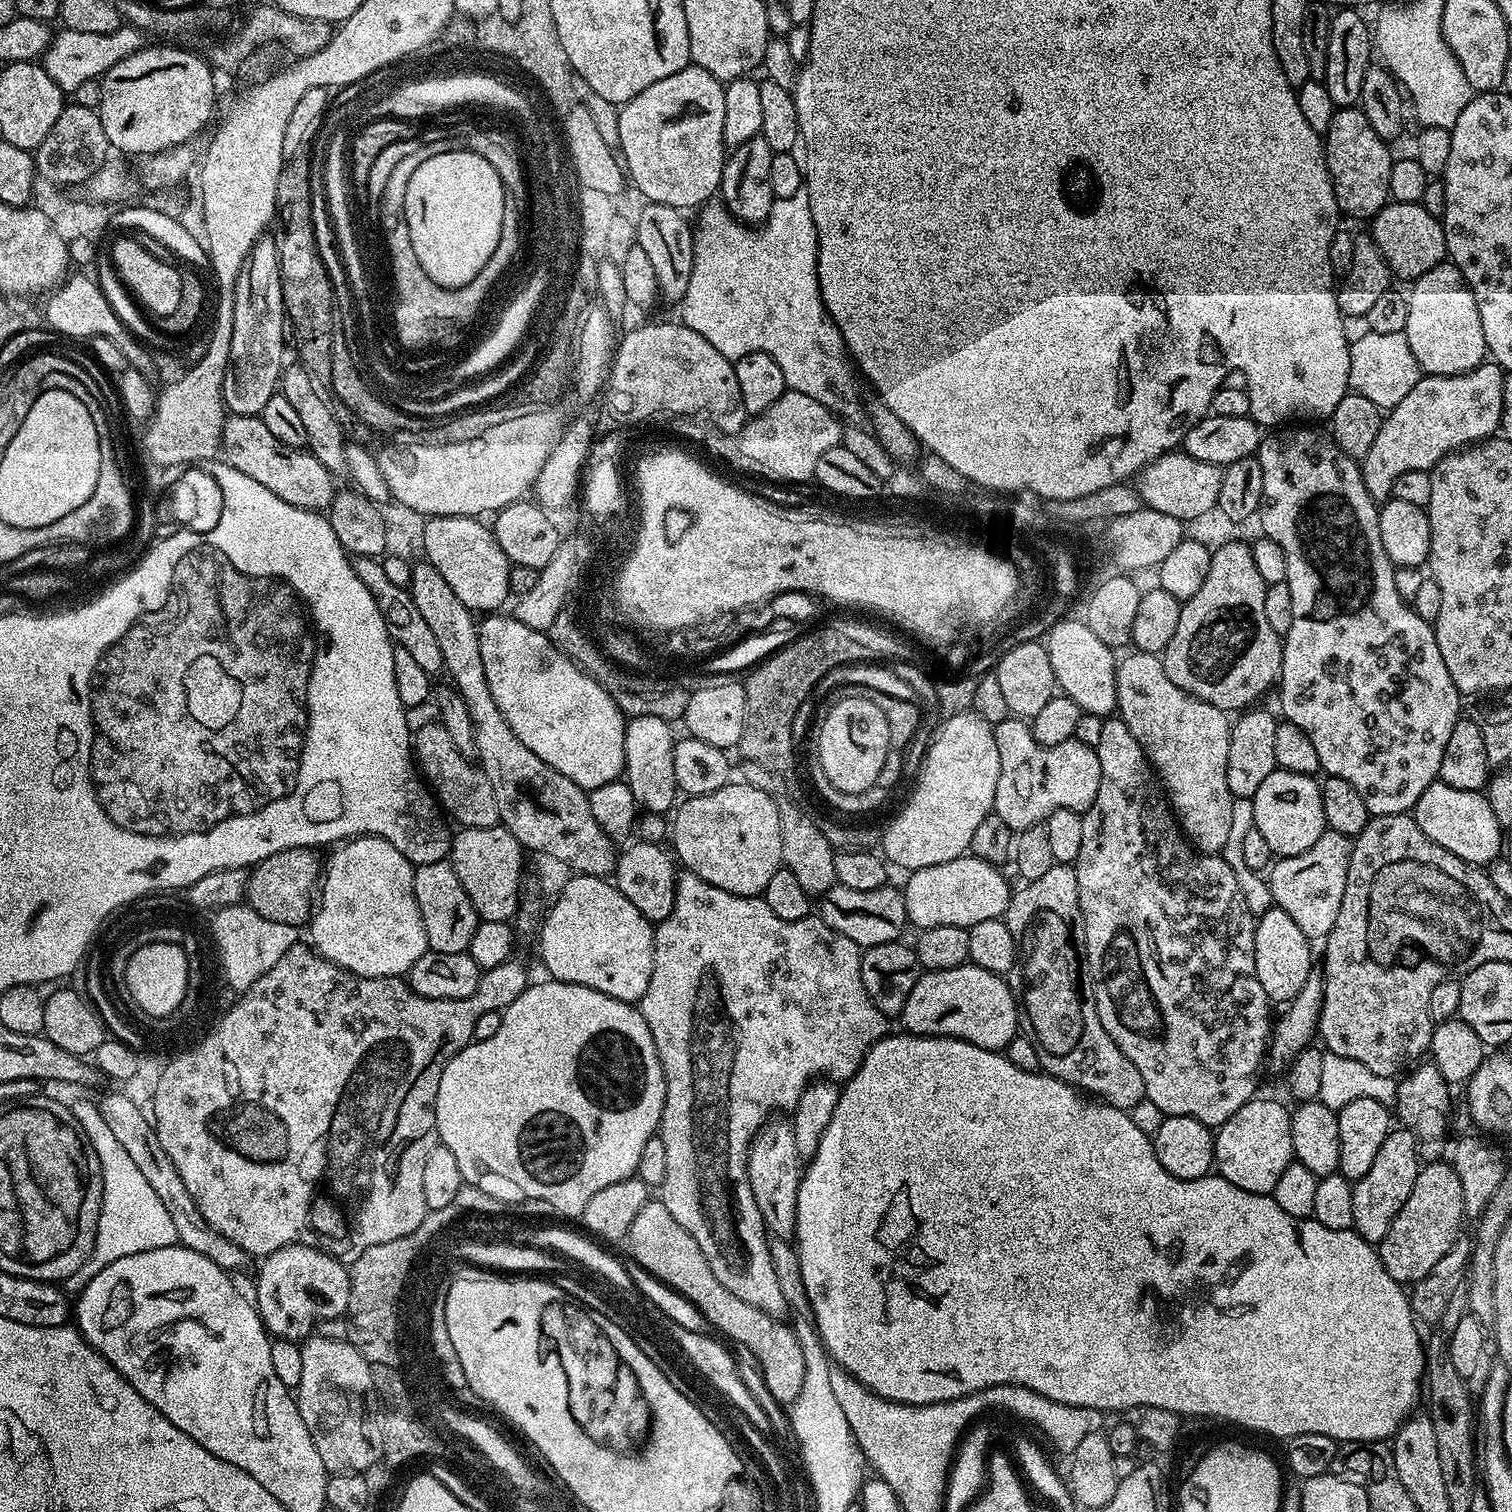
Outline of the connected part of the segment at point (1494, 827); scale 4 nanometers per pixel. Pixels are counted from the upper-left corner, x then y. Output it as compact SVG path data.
M1434 783L1418 798L1414 819L1429 838L1438 842L1438 846L1450 850L1450 854L1462 858L1467 864L1488 866L1501 855L1502 829L1498 818L1494 818L1494 810L1490 810L1487 795L1480 792L1454 790L1446 783Z

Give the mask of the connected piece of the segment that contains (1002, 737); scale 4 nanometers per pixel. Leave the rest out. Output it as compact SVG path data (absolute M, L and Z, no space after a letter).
M1016 718L1006 719L995 725L994 731L1000 755L1000 773L992 806L994 815L1002 818L1006 826L1010 826L1013 830L1023 830L1035 824L1043 824L1050 814L1054 814L1054 810L1065 808L1083 814L1092 807L1100 785L1100 763L1095 748L1086 746L1074 738L1058 746L1042 746L1037 742L1031 727Z

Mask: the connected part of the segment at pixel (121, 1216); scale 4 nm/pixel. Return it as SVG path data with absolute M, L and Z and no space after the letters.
M80 1098L75 1103L72 1102L70 1107L98 1154L103 1176L103 1202L96 1223L95 1245L76 1275L77 1281L85 1284L110 1263L130 1254L149 1252L156 1248L171 1248L177 1243L177 1238L174 1222L166 1206L162 1206L161 1199L151 1189L150 1182L146 1181L141 1170L131 1161L130 1154L118 1143L118 1138L115 1138L110 1126L102 1118L99 1105L94 1100Z

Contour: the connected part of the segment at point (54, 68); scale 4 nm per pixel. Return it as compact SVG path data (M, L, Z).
M122 26L110 34L82 34L73 28L64 28L53 35L42 57L42 67L52 81L66 94L78 90L86 79L103 77L118 62L145 47L146 36L139 28Z

